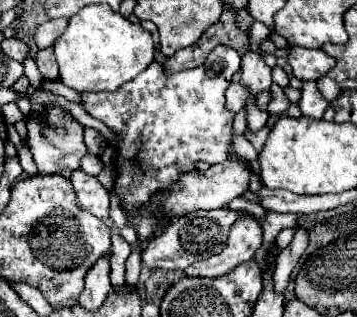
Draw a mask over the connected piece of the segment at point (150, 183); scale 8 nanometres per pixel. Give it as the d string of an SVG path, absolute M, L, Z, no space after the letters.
M217 45L195 69L165 75L163 67L153 61L143 73L117 91L81 95L87 113L117 133L117 171L123 171L125 161L133 165L127 167L125 175L117 175L113 185L125 213L135 211L139 203L147 203L155 191L171 187L171 183L175 183L173 179L179 179L183 171L193 171L197 161L215 165L227 159L235 115L231 115L223 103L231 77L239 71L239 63L241 57L235 49Z

